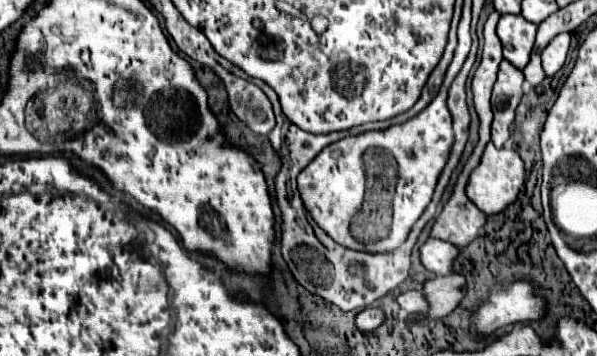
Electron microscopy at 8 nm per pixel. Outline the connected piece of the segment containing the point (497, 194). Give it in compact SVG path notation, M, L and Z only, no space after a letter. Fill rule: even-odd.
M488 143L480 165L470 175L466 195L486 215L494 215L494 213L504 211L508 205L512 205L518 199L524 181L526 181L526 167L524 167L524 161L520 159L518 151L514 151L514 149L496 149L492 143Z

